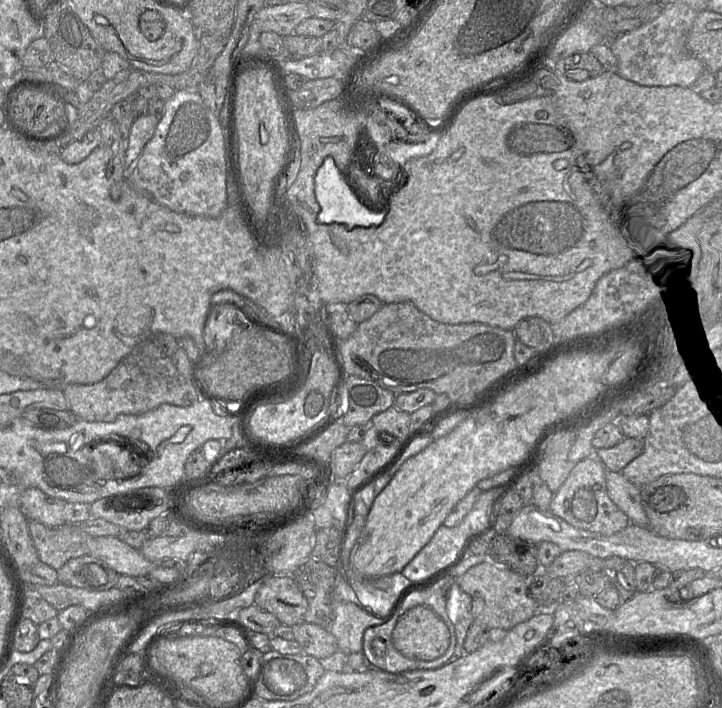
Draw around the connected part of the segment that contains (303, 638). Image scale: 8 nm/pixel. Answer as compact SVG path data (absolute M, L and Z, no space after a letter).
M307 622L291 627L295 641L302 647L305 654L322 659L338 651L336 638L326 628Z

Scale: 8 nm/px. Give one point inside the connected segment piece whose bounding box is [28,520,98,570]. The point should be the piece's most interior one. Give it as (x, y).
(55, 546)

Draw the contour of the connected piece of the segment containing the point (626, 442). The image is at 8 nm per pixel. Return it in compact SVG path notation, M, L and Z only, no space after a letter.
M623 437L613 447L596 450L594 457L603 464L606 471L621 472L625 466L642 453L643 448L643 439Z

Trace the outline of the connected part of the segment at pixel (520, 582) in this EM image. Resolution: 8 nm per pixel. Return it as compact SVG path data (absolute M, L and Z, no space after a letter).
M489 560L471 567L458 578L458 584L471 599L473 622L485 624L489 629L508 631L531 619L540 610L528 593L528 579Z

